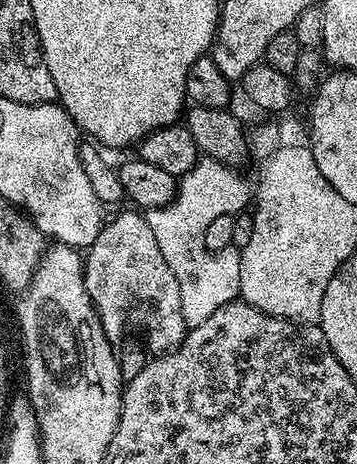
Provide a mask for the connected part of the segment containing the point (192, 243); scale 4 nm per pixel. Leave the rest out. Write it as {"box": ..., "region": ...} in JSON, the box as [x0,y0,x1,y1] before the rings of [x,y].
{"box":[145,157,252,328],"region":[[[200,157],[199,163],[178,179],[178,190],[172,202],[159,210],[146,211],[145,214],[149,228],[153,228],[153,236],[157,236],[161,256],[165,256],[165,264],[169,264],[173,276],[177,276],[177,284],[181,288],[181,316],[189,328],[205,324],[205,320],[209,320],[217,308],[239,298],[240,247],[232,244],[224,250],[214,251],[203,244],[205,228],[209,228],[217,216],[235,216],[238,210],[246,206],[248,209],[252,205],[252,183],[250,186],[239,173],[238,169],[224,162]]]}

